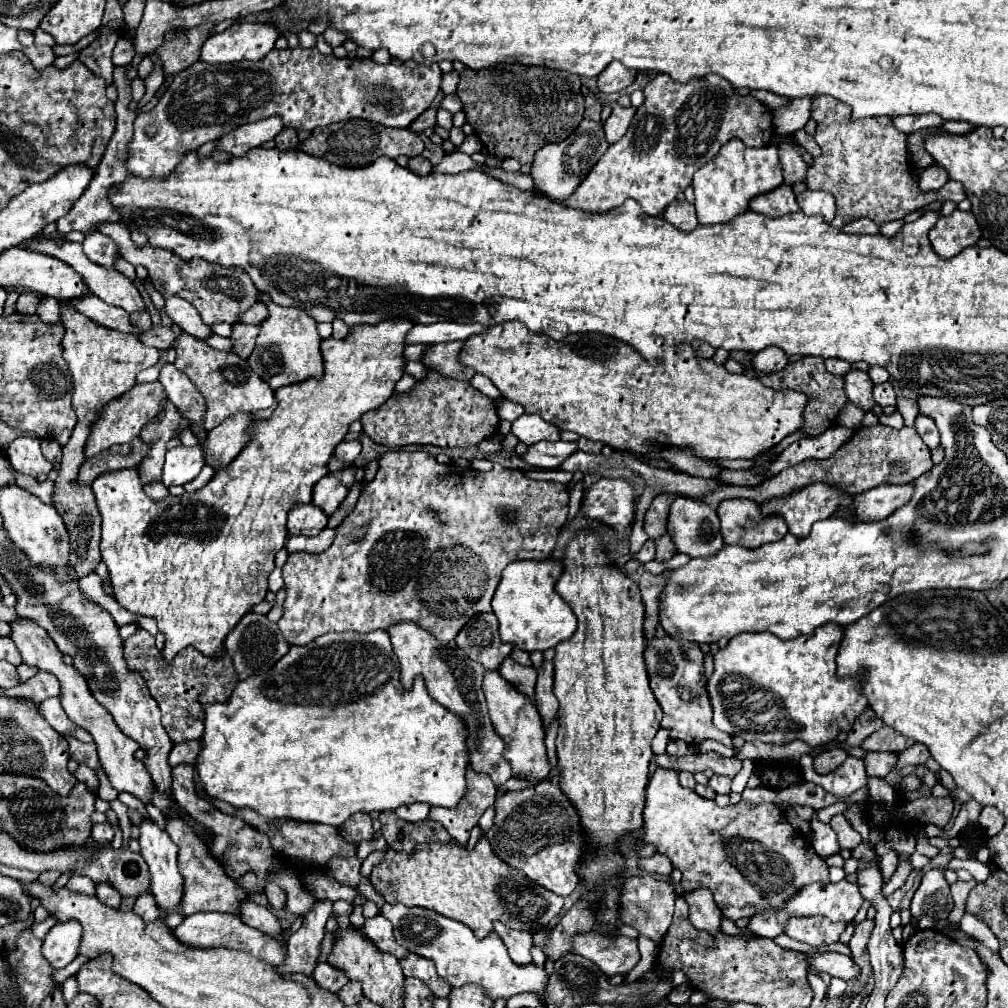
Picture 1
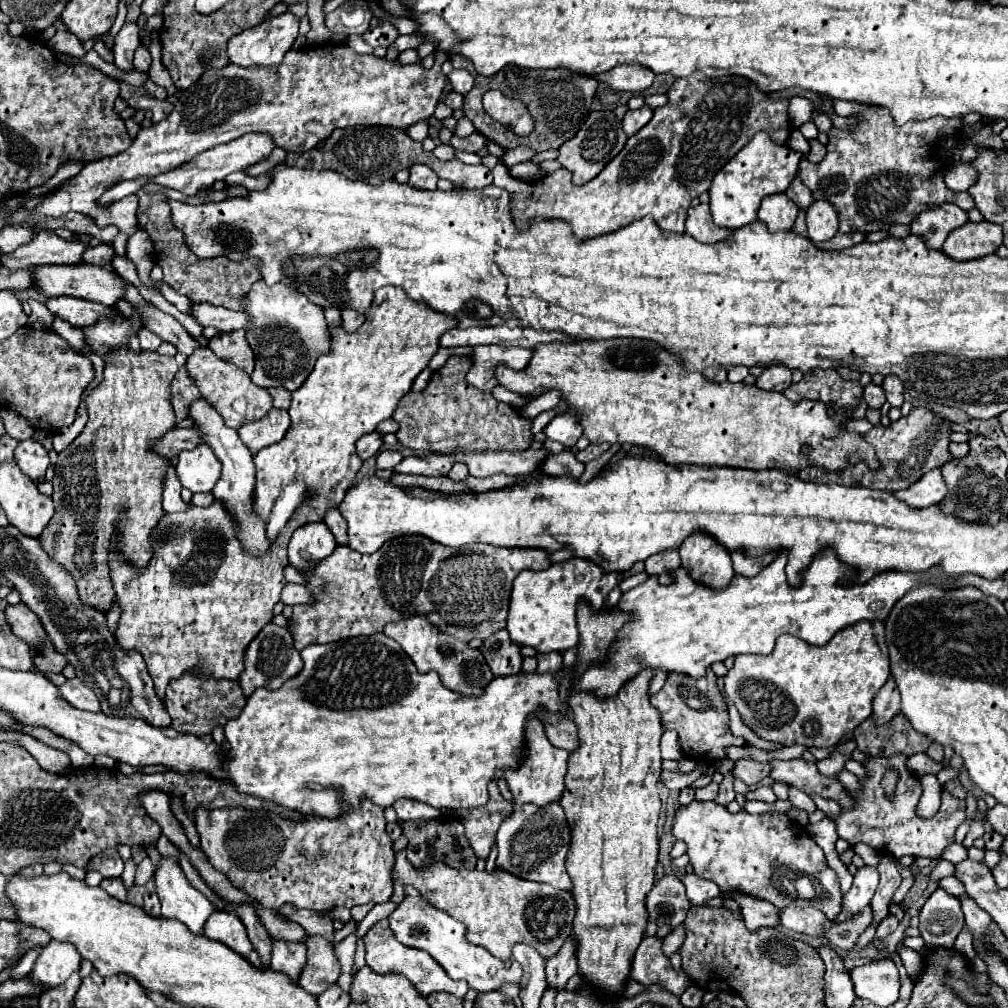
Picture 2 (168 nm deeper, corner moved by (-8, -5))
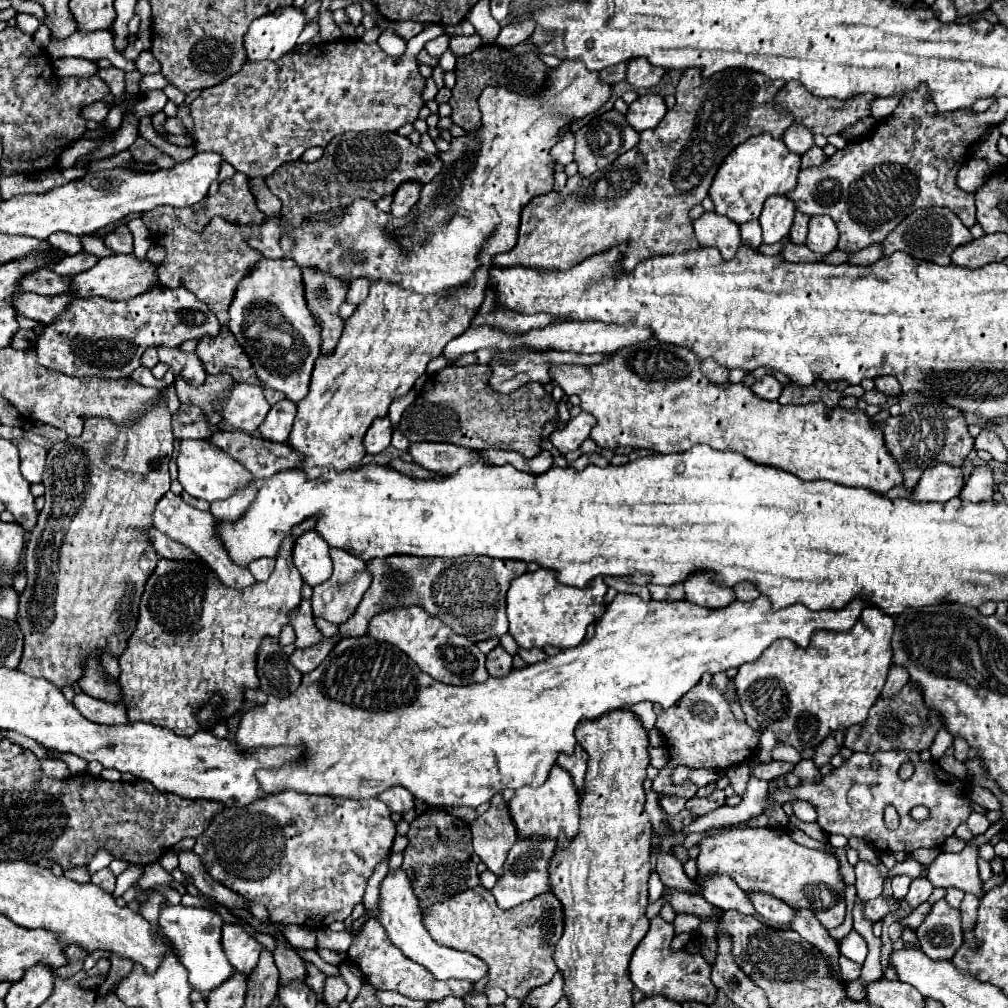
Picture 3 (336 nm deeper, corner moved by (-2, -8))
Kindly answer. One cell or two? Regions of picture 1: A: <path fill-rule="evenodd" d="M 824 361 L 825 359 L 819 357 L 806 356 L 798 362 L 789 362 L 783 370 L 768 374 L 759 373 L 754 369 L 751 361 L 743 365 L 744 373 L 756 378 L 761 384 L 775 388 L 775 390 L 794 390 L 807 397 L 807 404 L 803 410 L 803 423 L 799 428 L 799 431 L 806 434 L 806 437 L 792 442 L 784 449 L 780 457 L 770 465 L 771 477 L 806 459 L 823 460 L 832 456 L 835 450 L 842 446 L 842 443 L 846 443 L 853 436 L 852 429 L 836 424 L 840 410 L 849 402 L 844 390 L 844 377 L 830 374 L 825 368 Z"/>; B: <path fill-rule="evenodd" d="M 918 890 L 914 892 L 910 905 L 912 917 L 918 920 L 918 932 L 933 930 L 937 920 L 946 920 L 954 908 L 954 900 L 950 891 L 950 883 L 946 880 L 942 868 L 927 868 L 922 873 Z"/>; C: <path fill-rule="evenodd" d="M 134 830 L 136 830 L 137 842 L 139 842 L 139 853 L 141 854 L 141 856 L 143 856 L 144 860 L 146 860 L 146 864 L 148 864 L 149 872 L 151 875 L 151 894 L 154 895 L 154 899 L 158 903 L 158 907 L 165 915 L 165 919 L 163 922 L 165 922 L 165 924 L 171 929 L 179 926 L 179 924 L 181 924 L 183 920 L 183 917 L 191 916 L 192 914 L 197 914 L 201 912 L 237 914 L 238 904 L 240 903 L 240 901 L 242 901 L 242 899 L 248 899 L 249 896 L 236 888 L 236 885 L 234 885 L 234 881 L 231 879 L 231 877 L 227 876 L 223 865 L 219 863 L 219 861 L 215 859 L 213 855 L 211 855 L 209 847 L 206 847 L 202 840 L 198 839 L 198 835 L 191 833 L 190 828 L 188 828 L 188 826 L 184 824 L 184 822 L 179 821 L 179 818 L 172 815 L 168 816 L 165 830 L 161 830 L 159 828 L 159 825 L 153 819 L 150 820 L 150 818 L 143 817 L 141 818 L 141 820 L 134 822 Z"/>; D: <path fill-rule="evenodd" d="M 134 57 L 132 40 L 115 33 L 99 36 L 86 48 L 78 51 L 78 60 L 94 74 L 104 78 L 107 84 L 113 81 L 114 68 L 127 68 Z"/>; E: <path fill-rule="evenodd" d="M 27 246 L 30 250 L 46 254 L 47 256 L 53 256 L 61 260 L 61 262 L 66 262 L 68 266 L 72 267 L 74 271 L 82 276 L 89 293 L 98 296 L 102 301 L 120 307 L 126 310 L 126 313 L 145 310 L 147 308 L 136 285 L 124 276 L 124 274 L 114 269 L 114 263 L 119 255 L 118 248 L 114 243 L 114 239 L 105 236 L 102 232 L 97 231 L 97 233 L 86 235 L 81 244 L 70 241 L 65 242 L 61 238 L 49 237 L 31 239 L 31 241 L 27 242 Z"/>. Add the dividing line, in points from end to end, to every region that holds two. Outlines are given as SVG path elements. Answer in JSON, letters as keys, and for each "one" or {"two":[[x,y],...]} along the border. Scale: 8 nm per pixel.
{"A":{"two":[[835,424],[821,433],[806,437]]},"B":"one","C":{"two":[[165,830],[178,849],[176,864],[183,890],[176,911],[183,916]]},"D":{"two":[[119,37],[113,45],[110,54],[114,67]]},"E":{"two":[[81,244],[83,253],[89,259],[106,268],[113,269]]}}

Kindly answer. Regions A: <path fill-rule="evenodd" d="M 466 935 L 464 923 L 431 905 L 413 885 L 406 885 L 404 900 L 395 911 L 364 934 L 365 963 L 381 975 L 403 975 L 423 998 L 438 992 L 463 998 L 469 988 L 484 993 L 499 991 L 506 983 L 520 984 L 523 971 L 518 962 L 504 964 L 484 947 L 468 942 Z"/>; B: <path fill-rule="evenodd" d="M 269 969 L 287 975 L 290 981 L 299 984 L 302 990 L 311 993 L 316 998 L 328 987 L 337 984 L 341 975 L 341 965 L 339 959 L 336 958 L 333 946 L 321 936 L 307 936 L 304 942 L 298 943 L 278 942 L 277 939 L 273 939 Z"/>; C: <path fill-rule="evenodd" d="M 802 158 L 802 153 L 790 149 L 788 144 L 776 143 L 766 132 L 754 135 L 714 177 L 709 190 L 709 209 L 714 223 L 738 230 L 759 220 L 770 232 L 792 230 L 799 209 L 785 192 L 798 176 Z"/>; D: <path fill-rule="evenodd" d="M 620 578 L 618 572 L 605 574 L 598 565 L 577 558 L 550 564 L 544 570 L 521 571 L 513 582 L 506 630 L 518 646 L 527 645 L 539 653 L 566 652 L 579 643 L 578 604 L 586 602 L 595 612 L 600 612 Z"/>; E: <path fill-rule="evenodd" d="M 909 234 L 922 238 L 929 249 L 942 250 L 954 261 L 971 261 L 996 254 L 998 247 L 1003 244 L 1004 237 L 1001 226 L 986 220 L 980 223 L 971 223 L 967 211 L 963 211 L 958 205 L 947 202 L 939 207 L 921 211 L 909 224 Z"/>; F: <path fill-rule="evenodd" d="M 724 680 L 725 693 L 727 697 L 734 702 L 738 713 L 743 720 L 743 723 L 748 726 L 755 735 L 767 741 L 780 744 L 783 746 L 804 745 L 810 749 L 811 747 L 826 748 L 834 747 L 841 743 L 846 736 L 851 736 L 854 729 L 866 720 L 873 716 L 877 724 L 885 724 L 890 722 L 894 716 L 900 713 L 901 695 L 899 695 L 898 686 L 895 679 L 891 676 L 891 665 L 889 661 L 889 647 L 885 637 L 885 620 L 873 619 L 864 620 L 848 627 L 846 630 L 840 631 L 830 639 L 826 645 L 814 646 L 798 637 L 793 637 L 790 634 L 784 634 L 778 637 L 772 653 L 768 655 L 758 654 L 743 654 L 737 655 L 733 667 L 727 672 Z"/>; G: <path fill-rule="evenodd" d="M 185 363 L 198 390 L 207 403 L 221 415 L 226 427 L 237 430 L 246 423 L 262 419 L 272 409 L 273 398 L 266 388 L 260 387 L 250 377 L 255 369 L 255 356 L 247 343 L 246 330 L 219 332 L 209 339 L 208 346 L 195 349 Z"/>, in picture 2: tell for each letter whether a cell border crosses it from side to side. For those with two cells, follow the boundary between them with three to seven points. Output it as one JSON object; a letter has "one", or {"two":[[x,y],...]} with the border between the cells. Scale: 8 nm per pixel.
{"A":{"two":[[387,918],[389,928],[401,942],[424,950],[449,976],[463,979],[469,987]]},"B":{"two":[[303,942],[306,947],[306,961],[298,979],[299,983]]},"C":{"two":[[784,193],[769,194],[760,203],[756,214],[757,219]]},"D":"one","E":{"two":[[968,222],[954,229],[946,237],[941,249]]},"F":{"two":[[891,676],[873,697],[871,715]]},"G":{"two":[[208,346],[218,356],[240,366],[249,374]]}}

